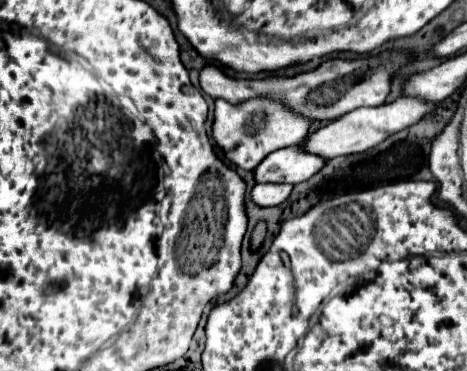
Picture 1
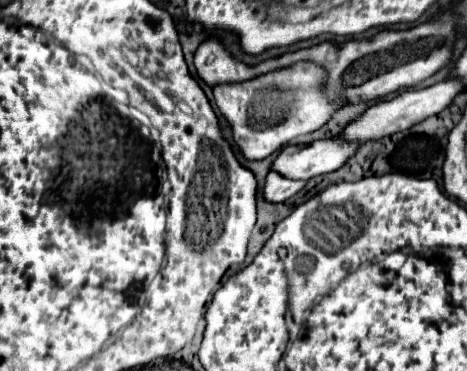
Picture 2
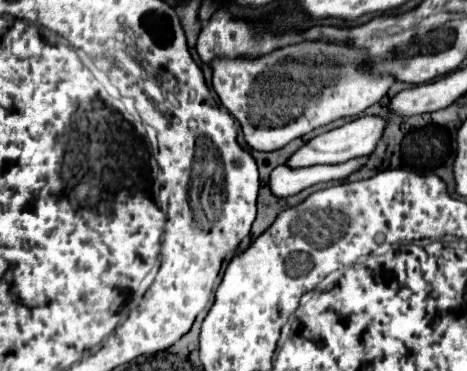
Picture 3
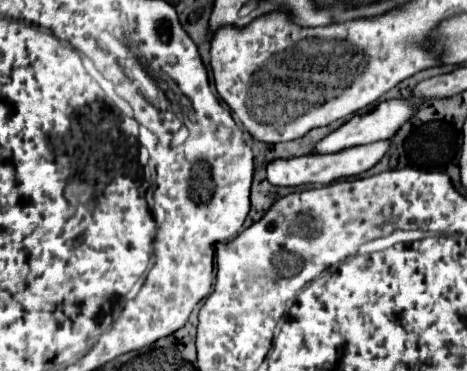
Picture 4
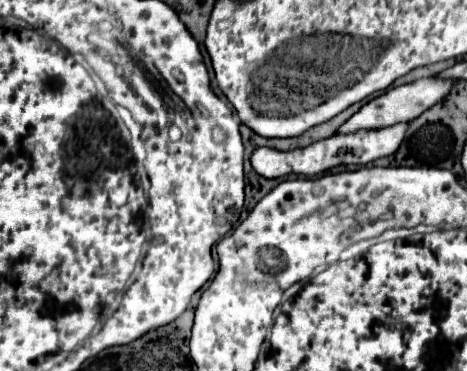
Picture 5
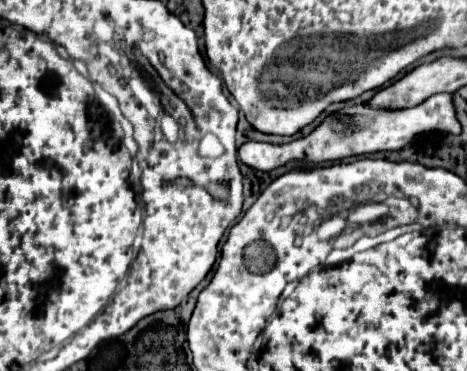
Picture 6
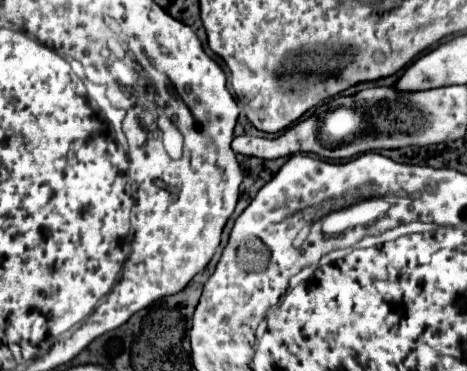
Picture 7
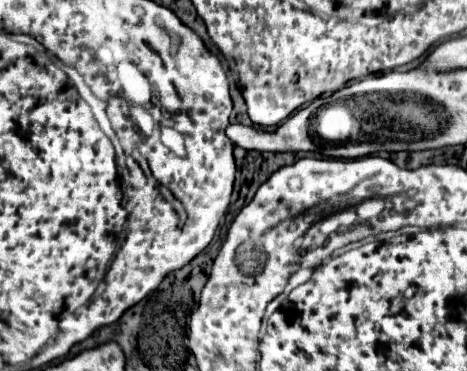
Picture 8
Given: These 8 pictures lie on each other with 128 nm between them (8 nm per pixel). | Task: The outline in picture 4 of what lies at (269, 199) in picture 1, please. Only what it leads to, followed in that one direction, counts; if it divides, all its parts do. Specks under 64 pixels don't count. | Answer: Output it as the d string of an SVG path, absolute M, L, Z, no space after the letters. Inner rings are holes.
M388 140L382 142L374 142L374 144L366 144L366 146L356 146L356 148L348 148L342 150L338 154L326 154L326 156L298 156L298 158L290 158L290 160L274 160L268 164L266 172L268 172L268 182L274 186L302 186L302 184L330 184L342 178L352 178L358 176L366 170L370 170L390 148Z

